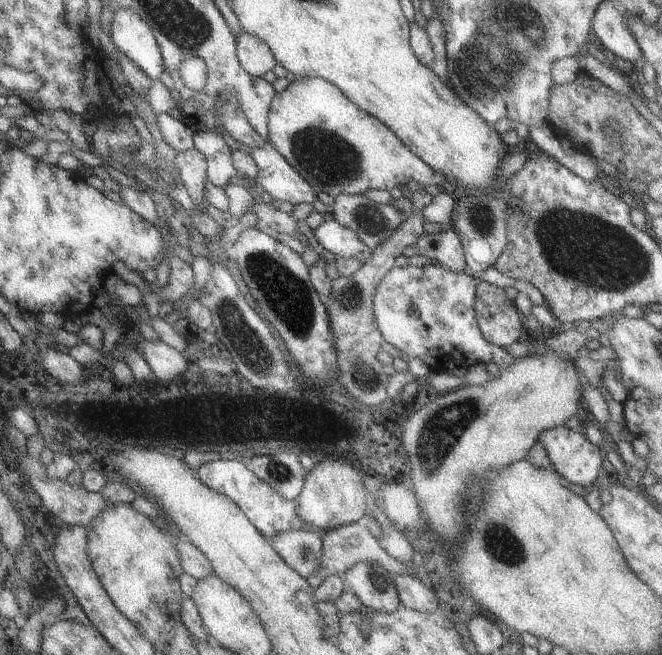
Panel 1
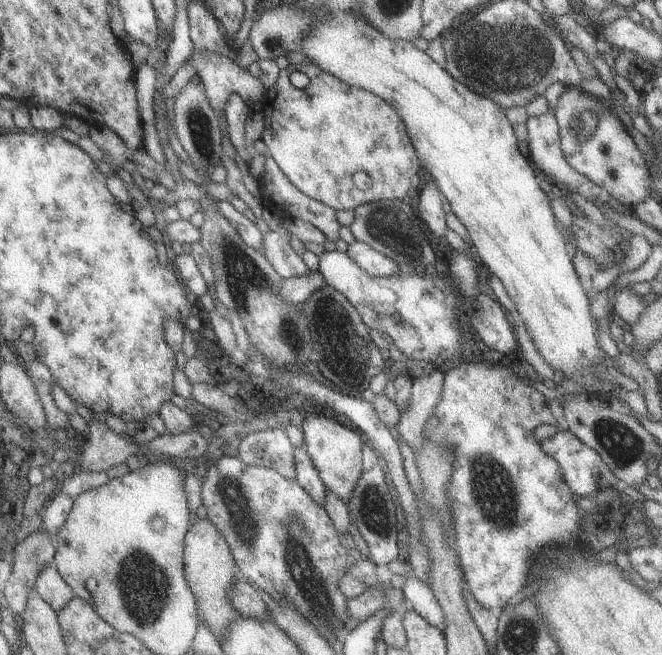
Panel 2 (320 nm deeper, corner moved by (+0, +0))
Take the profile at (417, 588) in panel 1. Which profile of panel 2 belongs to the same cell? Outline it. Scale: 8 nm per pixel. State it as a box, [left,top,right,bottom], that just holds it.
[346,463,397,565]

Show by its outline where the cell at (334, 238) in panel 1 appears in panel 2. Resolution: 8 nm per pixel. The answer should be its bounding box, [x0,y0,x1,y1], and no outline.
[345,241,401,277]

